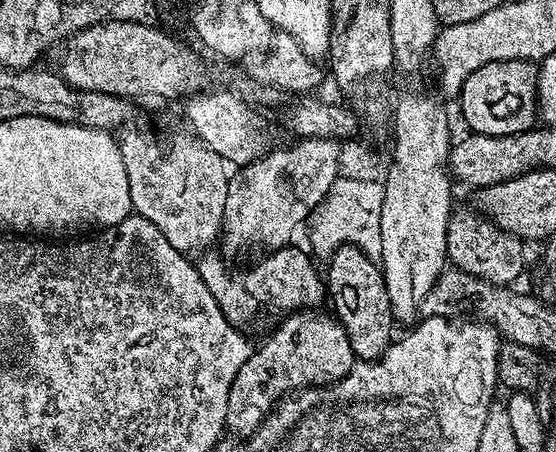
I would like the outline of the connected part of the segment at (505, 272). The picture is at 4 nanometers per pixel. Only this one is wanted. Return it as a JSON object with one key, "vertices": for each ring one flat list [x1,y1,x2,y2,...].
{"vertices":[[458,209,449,215,447,228,447,248,445,256,448,265,462,270,475,278,491,282,494,286,508,287,525,270,525,250,522,239,499,229,484,214,476,209]]}

